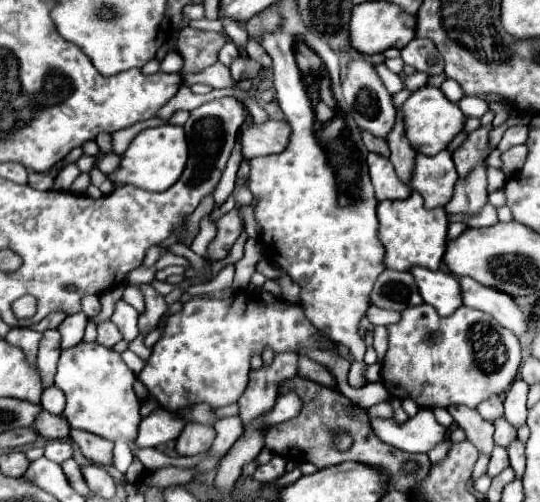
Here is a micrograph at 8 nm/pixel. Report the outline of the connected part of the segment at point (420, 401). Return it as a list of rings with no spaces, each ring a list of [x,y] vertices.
[[[423,303],[419,307],[405,309],[401,321],[389,325],[389,349],[381,365],[381,383],[391,397],[413,399],[419,407],[435,409],[449,405],[467,405],[477,409],[477,405],[493,395],[501,395],[517,377],[521,365],[521,345],[517,337],[503,329],[493,317],[471,307],[459,307],[451,317],[441,317],[431,305]]]

